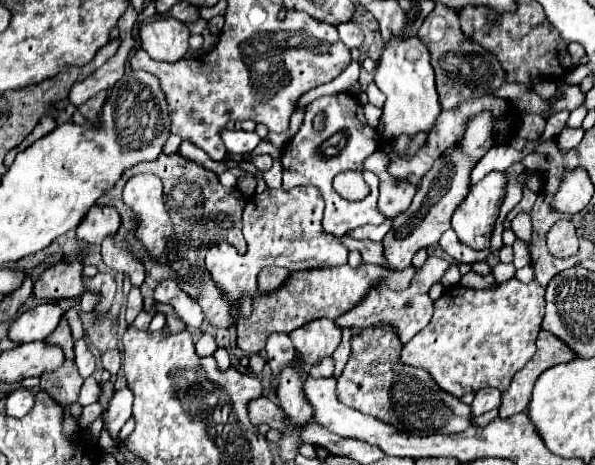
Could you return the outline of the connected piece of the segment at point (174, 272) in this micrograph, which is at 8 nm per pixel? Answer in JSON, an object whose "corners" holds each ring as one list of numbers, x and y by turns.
{"corners":[[160,153,156,157,156,161,138,163,132,169,126,169,122,173,122,177,118,179,118,183,96,201,96,205,110,205,120,213,122,223,118,229,118,237,128,239,130,243,134,239,134,229,136,229,134,219,136,217,134,217,132,209,128,209,126,203,122,201,122,189,124,189,126,181,138,173,154,173,156,177,160,177,160,181,164,185,164,205,168,209,168,215,170,215,172,227,174,227,174,235,172,235,174,239,168,241,164,257,160,261,154,261,148,257,144,259,146,281,140,287,142,297,144,297,144,309,148,311,150,307,154,307,156,311,166,313,166,307,156,303,152,293,162,279,174,277,180,283,180,287,200,303,206,319,214,327,226,329,226,327,234,325,236,321,228,319,228,305,224,305,224,299,220,299,220,291,216,289,216,285,212,285,212,277,208,277,208,271,196,271,196,269,206,269,204,255,212,245,222,243,222,241,228,241,228,243,230,241,244,241,244,237,240,233,240,219,242,219,242,209,244,209,244,199,240,197,240,191,222,187,216,173,200,167,198,163,194,163,190,159,184,159,180,153,174,153,174,155]]}

